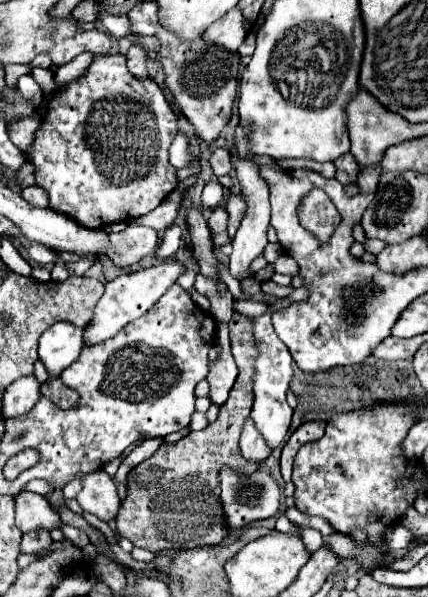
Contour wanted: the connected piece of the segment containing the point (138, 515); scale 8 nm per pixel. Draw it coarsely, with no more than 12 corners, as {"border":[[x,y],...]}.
{"border":[[250,317],[232,319],[240,373],[210,427],[162,443],[128,475],[120,537],[156,553],[220,545],[220,463],[252,411]]}

